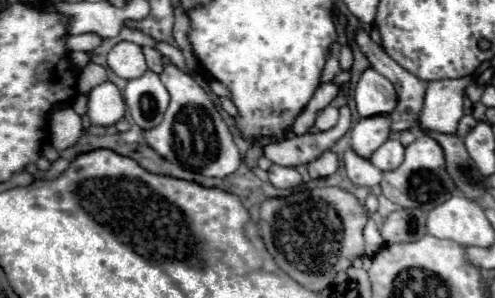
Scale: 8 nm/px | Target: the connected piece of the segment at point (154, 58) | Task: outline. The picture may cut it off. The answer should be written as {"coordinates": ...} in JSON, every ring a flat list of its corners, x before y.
{"coordinates":[[142,46,142,52,144,52,144,56,146,56,148,68,150,68,152,72,160,74,160,70,162,70,162,54,160,54,156,48,152,48,152,46]]}

